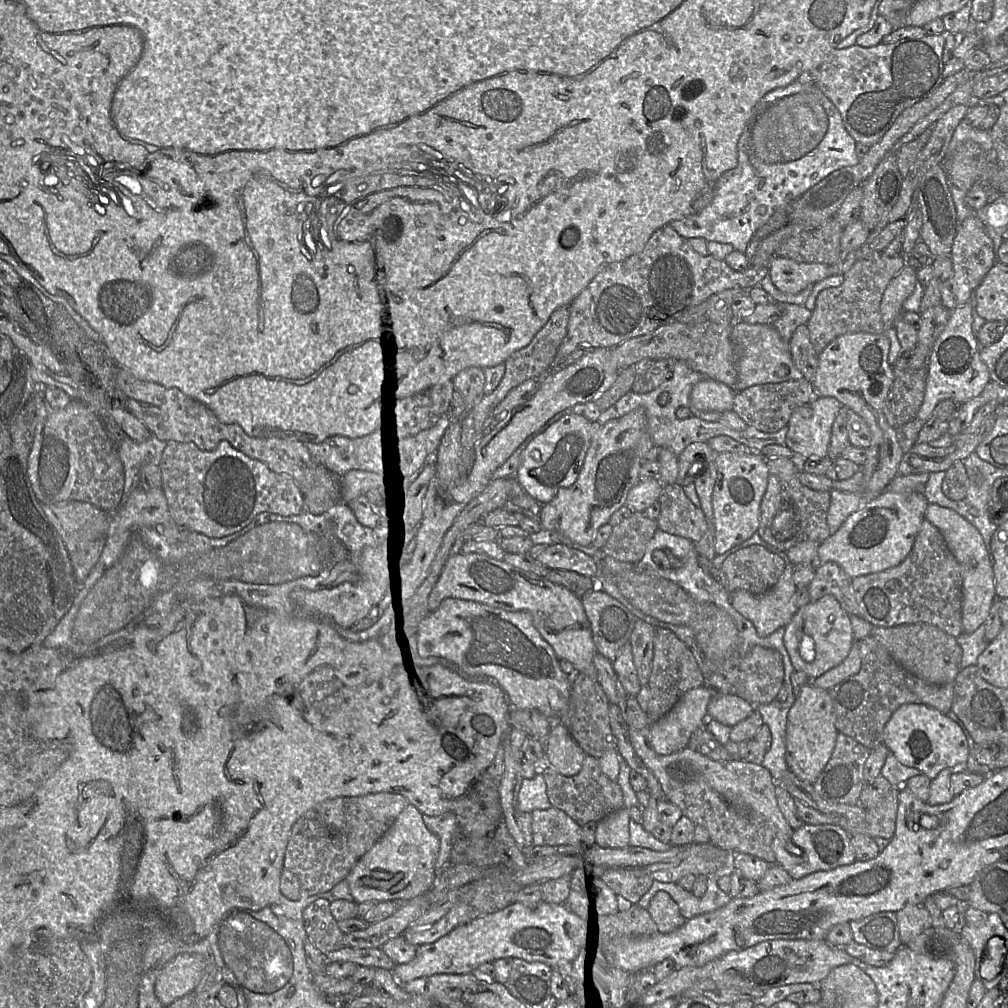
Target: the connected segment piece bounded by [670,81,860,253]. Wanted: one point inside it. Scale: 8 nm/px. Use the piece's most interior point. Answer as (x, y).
(795, 137)

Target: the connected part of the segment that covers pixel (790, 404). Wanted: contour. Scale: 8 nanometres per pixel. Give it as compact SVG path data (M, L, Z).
M802 378L780 383L755 384L735 394L733 411L748 425L762 432L773 433L788 424L792 412L819 398L811 382Z

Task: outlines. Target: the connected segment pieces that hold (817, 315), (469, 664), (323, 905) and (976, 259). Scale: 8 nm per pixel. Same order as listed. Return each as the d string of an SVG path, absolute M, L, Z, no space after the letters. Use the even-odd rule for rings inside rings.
M871 252L862 255L843 274L844 281L840 286L829 287L821 291L812 316L806 323L814 350L820 353L835 338L848 333L883 334L885 328L880 312L882 296L890 280L905 265L903 254L888 256L883 252Z
M448 597L444 599L435 610L429 612L423 621L419 635L419 646L424 653L430 656L441 656L454 662L460 669L469 675L493 678L491 684L499 686L506 693L508 702L512 708L520 710L535 709L552 721L558 721L561 715L567 709L570 698L571 682L565 673L561 670L559 666L559 659L556 656L553 647L541 636L541 634L535 628L533 625L532 615L527 611L509 611L474 600L468 600L459 597Z
M320 899L303 912L308 940L326 956L345 947L343 944L345 934L332 916L330 904L328 900Z
M976 215L968 216L959 224L950 257L953 276L942 283L940 294L942 304L951 311L973 299L974 290L997 262L993 242L986 232L985 225Z

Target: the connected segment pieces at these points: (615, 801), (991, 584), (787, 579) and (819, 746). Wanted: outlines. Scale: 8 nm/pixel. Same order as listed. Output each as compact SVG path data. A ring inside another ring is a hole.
M586 755L581 770L573 776L559 773L548 763L537 766L544 777L546 794L551 806L565 812L579 826L591 821L599 822L624 807L622 788L601 771L598 758L594 756Z
M929 503L925 518L939 529L948 549L963 567L962 627L963 633L972 633L985 622L996 597L993 567L983 537L973 524L951 508Z
M787 564L777 583L768 592L754 595L745 590L731 593L733 608L748 619L759 637L767 637L780 627L785 627L797 612L793 581L793 565Z
M809 680L796 696L787 715L786 764L789 771L800 780L813 783L830 759L835 747L837 735L838 731L835 726L833 704L828 690L812 685Z

